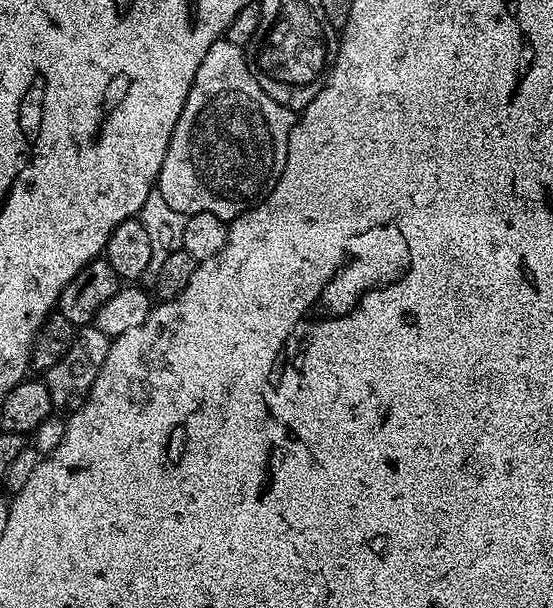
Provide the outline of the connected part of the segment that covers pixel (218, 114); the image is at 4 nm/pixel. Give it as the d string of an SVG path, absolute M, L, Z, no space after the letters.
M222 37L211 45L211 49L207 49L207 57L203 57L203 65L199 65L199 73L195 73L191 93L187 93L183 113L179 113L179 121L175 125L175 129L171 133L171 141L167 145L167 157L163 157L163 165L157 178L156 190L160 191L163 201L167 201L167 205L171 205L171 209L175 209L181 215L188 217L195 213L215 213L215 217L232 221L248 211L254 203L260 203L269 194L269 190L279 181L287 161L287 145L294 122L295 112L291 108L279 105L279 101L267 97L267 93L263 93L259 81L255 81L255 77L251 73L246 52L242 48L231 45L228 39Z

